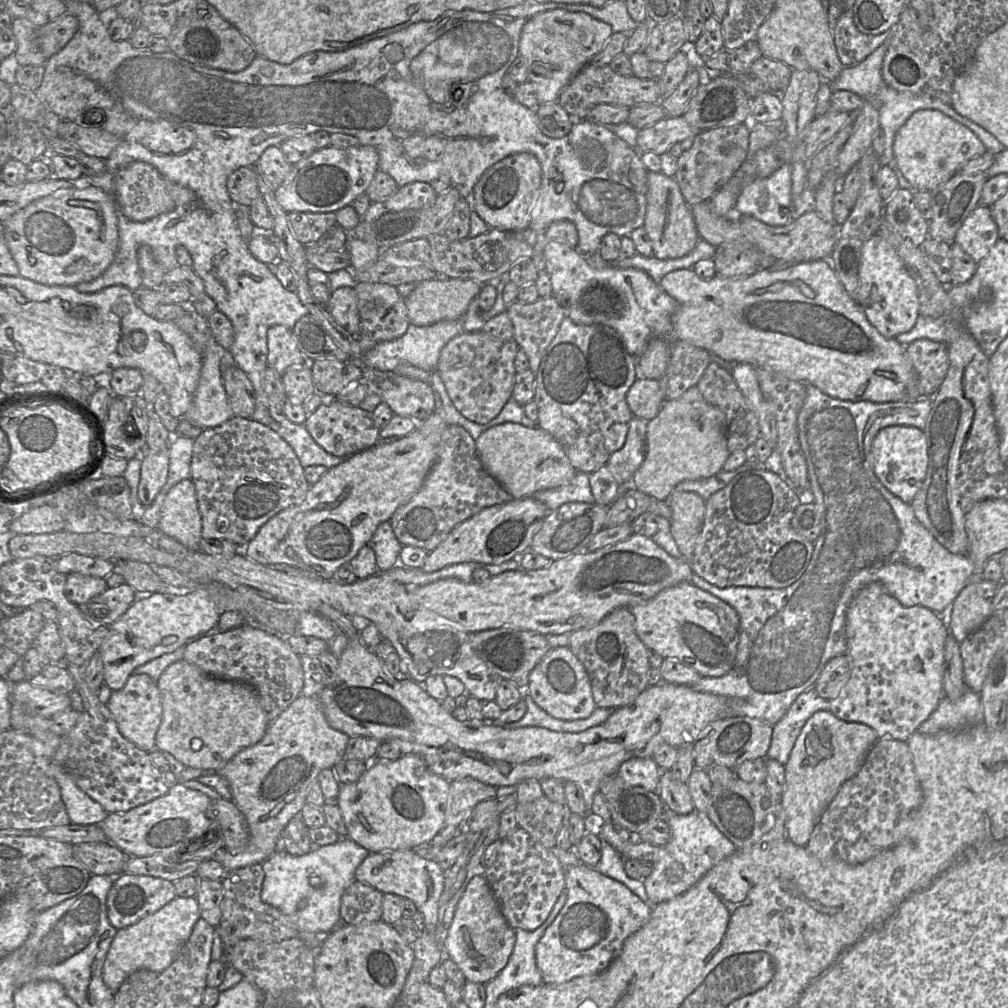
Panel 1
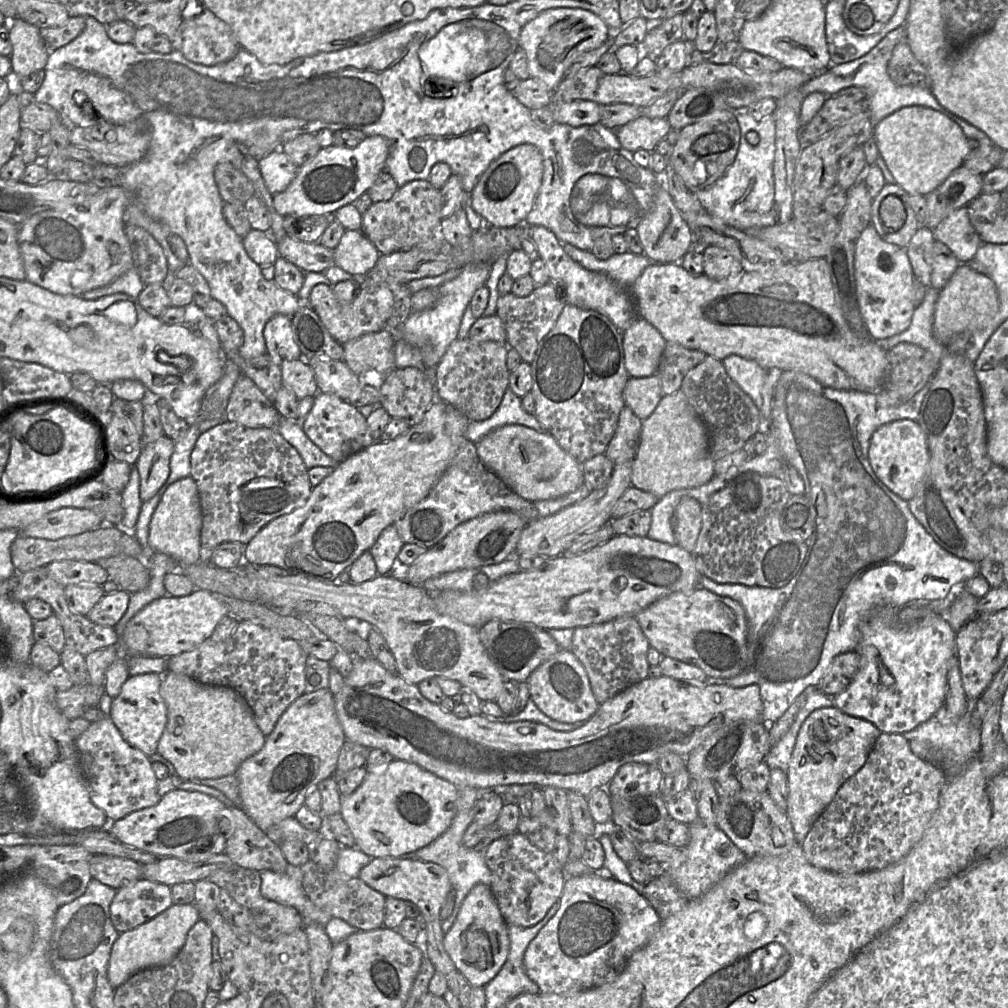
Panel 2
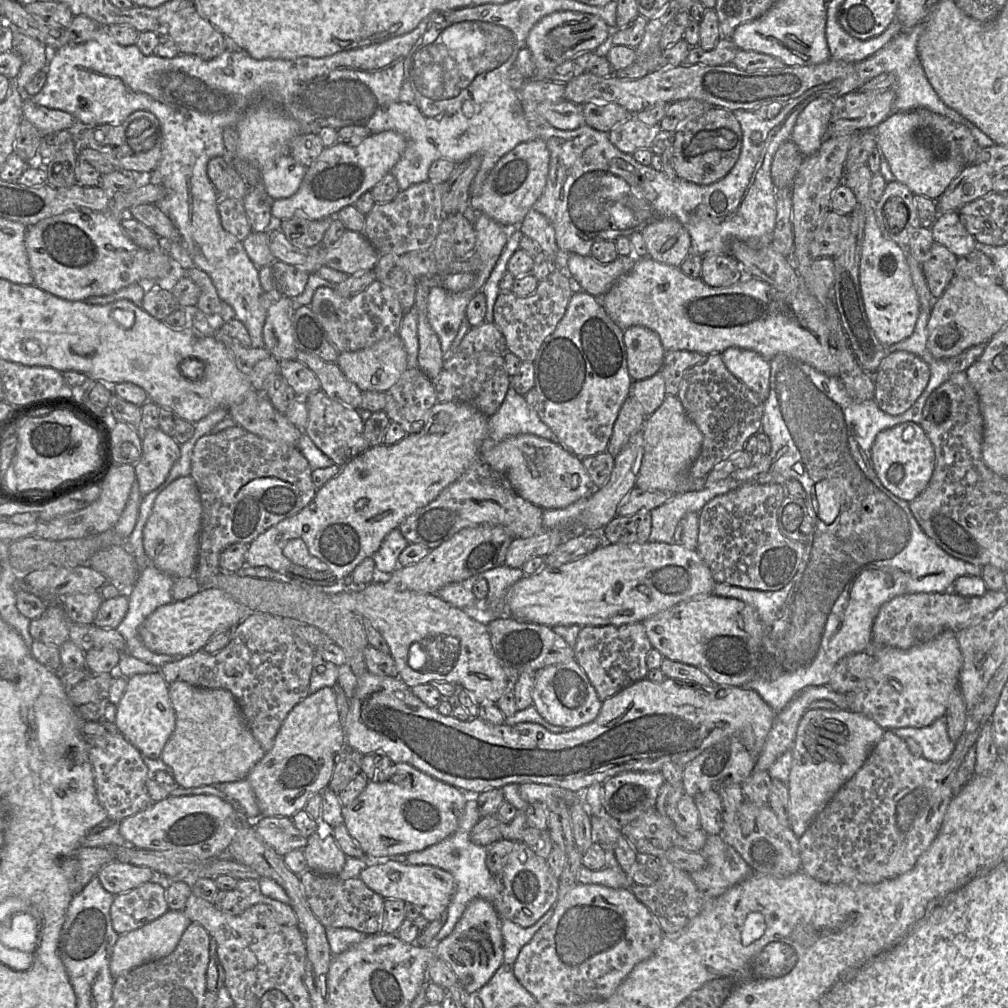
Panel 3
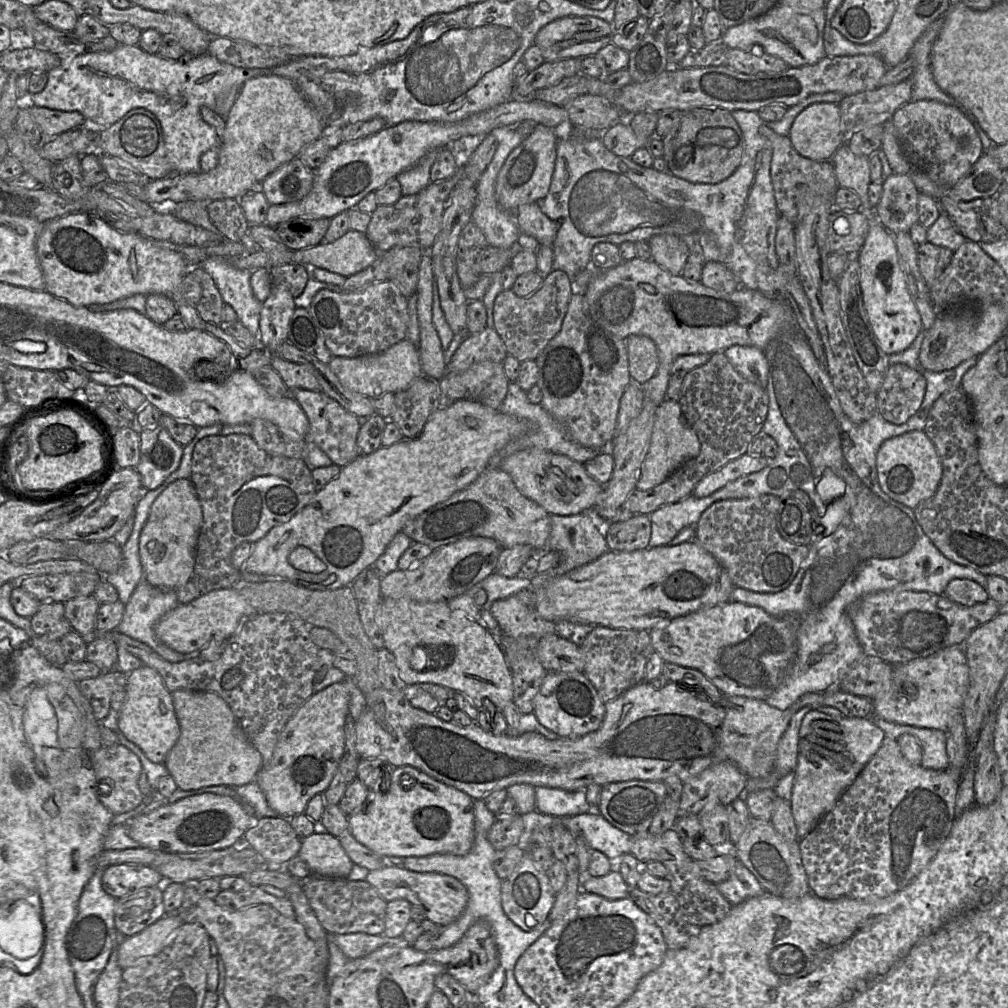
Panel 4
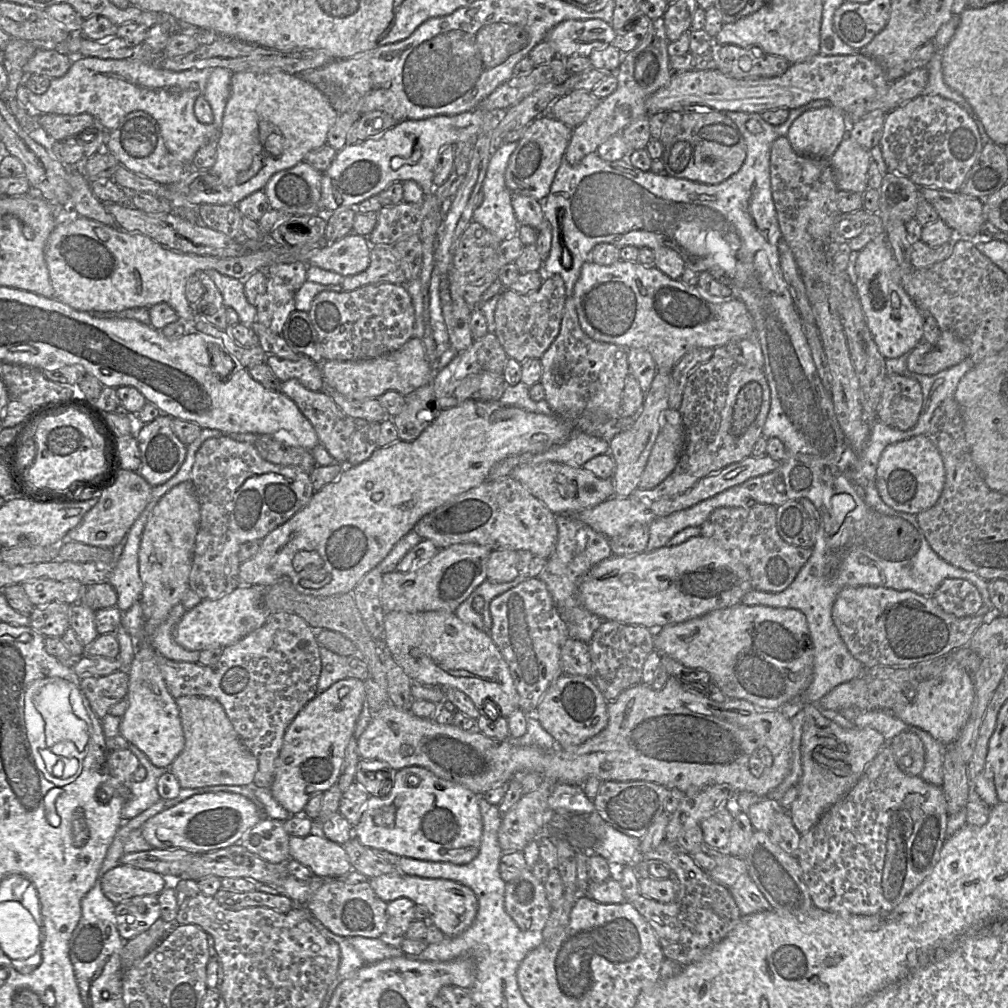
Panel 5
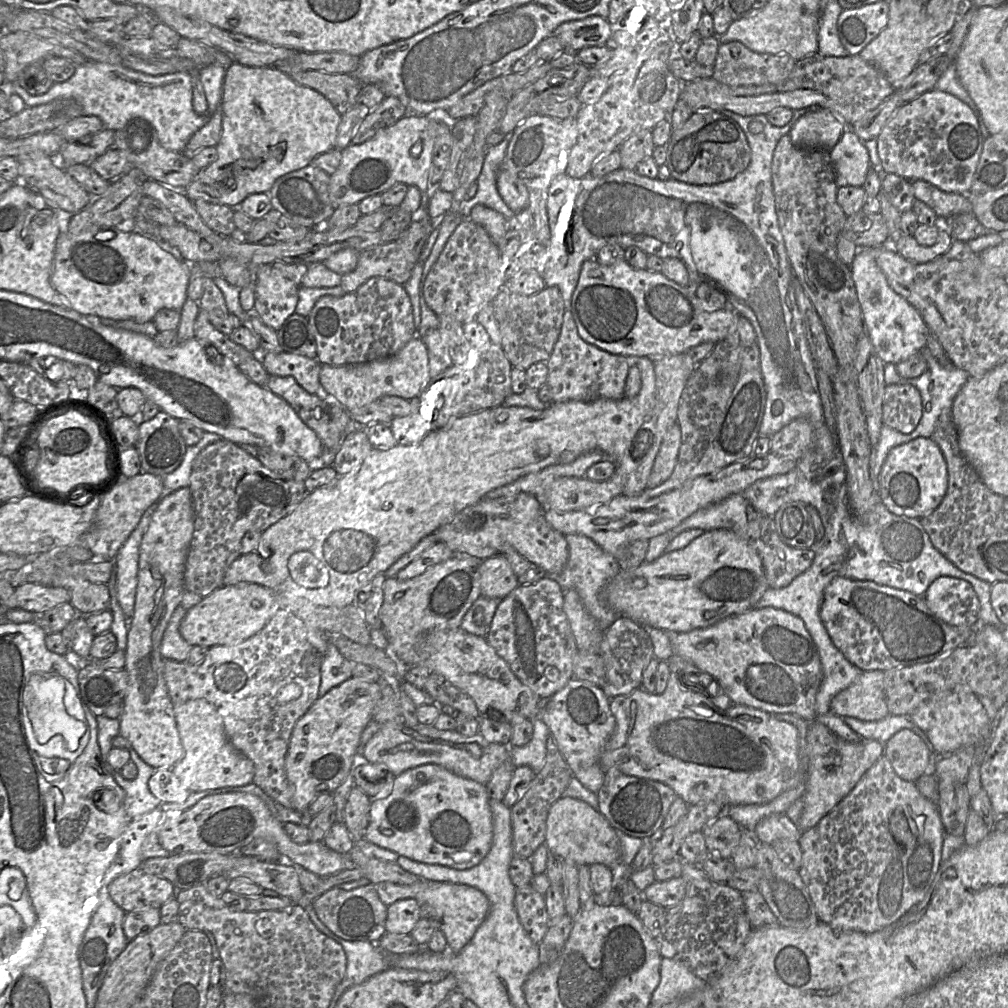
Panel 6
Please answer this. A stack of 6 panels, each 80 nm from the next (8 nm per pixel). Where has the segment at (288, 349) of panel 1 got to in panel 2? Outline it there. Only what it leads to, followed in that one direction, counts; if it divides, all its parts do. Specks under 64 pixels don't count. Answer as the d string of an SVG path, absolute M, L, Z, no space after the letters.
M282 314L273 316L266 323L263 335L267 353L278 364L303 358L294 340L291 317Z

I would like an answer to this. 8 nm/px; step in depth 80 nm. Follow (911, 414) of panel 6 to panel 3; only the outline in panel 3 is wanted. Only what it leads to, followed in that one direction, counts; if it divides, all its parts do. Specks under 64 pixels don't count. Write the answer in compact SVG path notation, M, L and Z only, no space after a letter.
M907 351L892 352L882 360L874 374L874 399L878 407L893 416L906 412L926 389L930 379L929 365L919 356Z

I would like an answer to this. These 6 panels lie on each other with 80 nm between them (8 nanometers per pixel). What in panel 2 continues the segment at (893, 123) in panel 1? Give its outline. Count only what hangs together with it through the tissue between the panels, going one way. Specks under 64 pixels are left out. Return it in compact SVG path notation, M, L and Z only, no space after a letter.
M904 24L890 32L865 56L848 63L831 65L827 70L817 74L800 88L802 94L806 97L813 92L821 92L826 96L833 96L846 88L863 87L868 95L865 100L865 102L867 102L867 110L869 110L871 121L875 126L885 117L904 107L923 106L937 110L955 121L961 127L964 135L974 143L974 146L995 146L986 133L943 107L930 89L916 86L898 86L890 79L887 73L887 67L893 49L898 43L905 39L906 26Z

